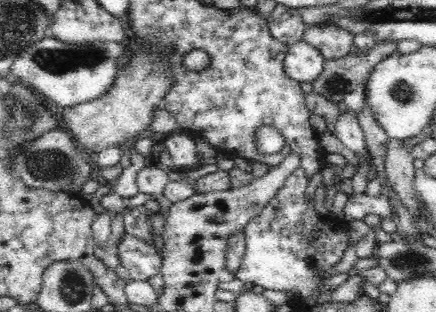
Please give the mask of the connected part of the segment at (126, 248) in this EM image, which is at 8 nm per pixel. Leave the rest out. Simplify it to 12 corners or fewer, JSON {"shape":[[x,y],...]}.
{"shape":[[133,234],[118,241],[120,264],[132,281],[160,275],[157,248]]}

